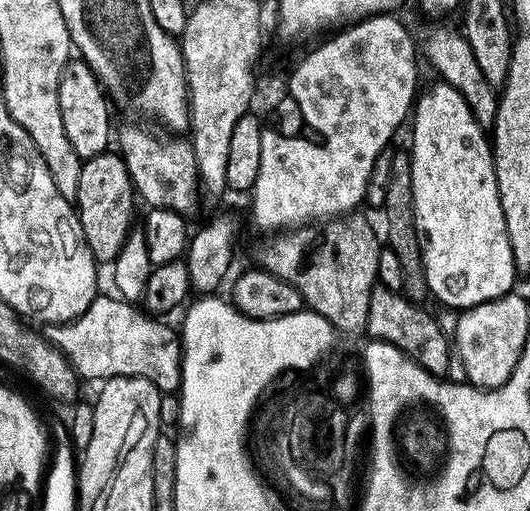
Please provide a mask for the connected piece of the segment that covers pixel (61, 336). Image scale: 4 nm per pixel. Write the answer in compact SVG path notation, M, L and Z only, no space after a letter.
M112 294L97 295L77 320L51 325L46 338L68 359L77 377L103 382L115 376L141 376L154 382L161 393L175 393L180 386L180 333L163 324L163 319L136 307Z

